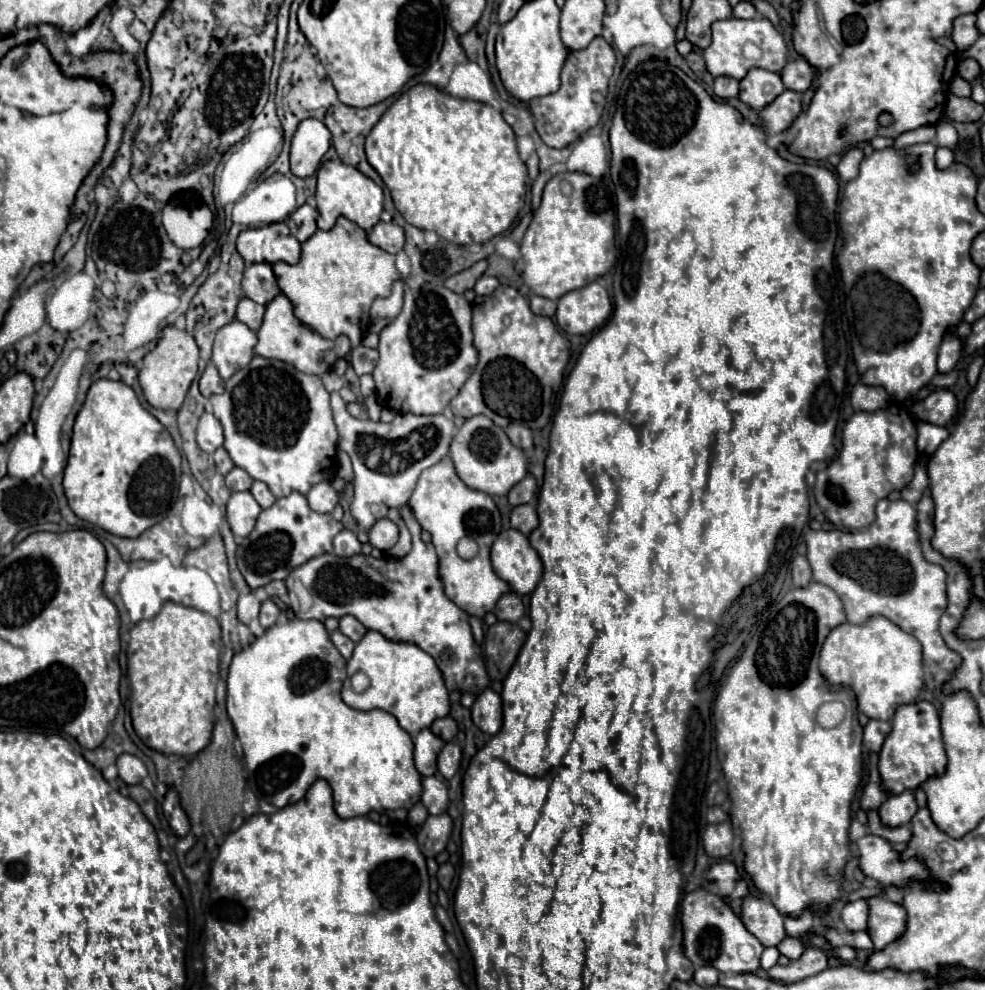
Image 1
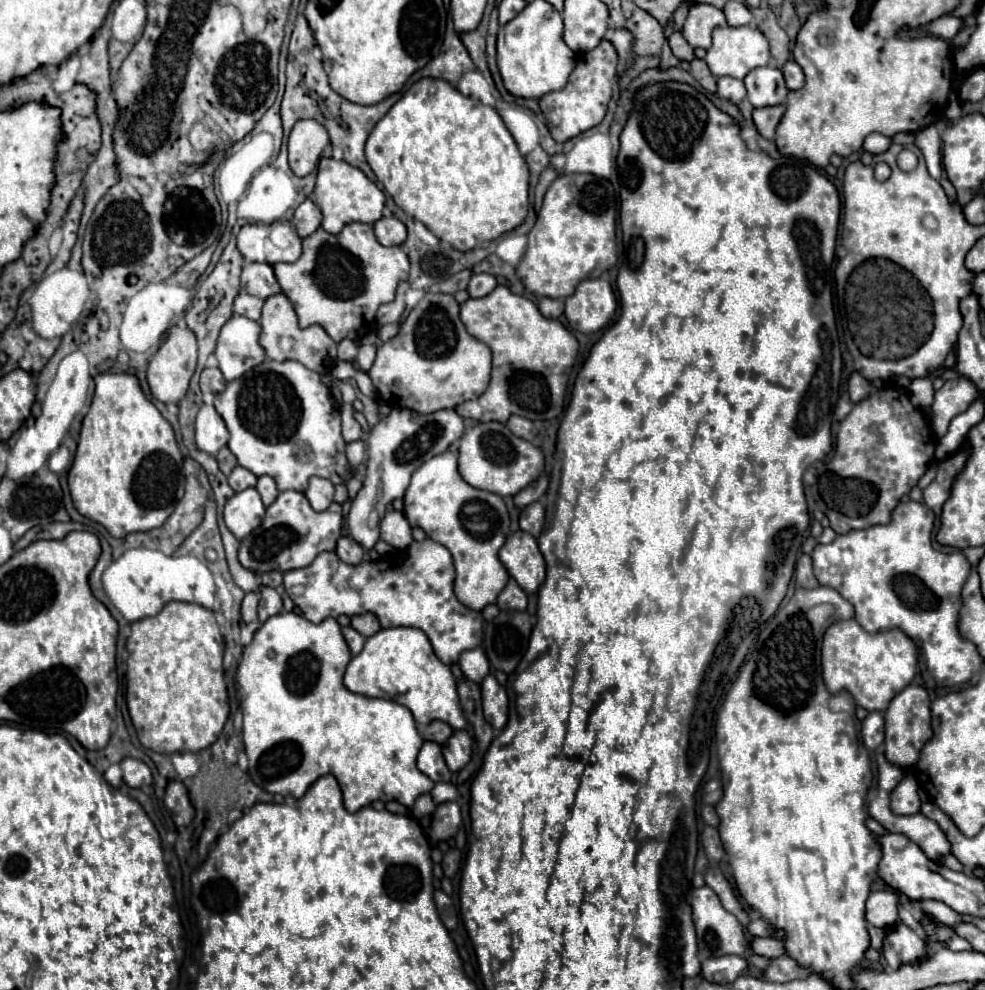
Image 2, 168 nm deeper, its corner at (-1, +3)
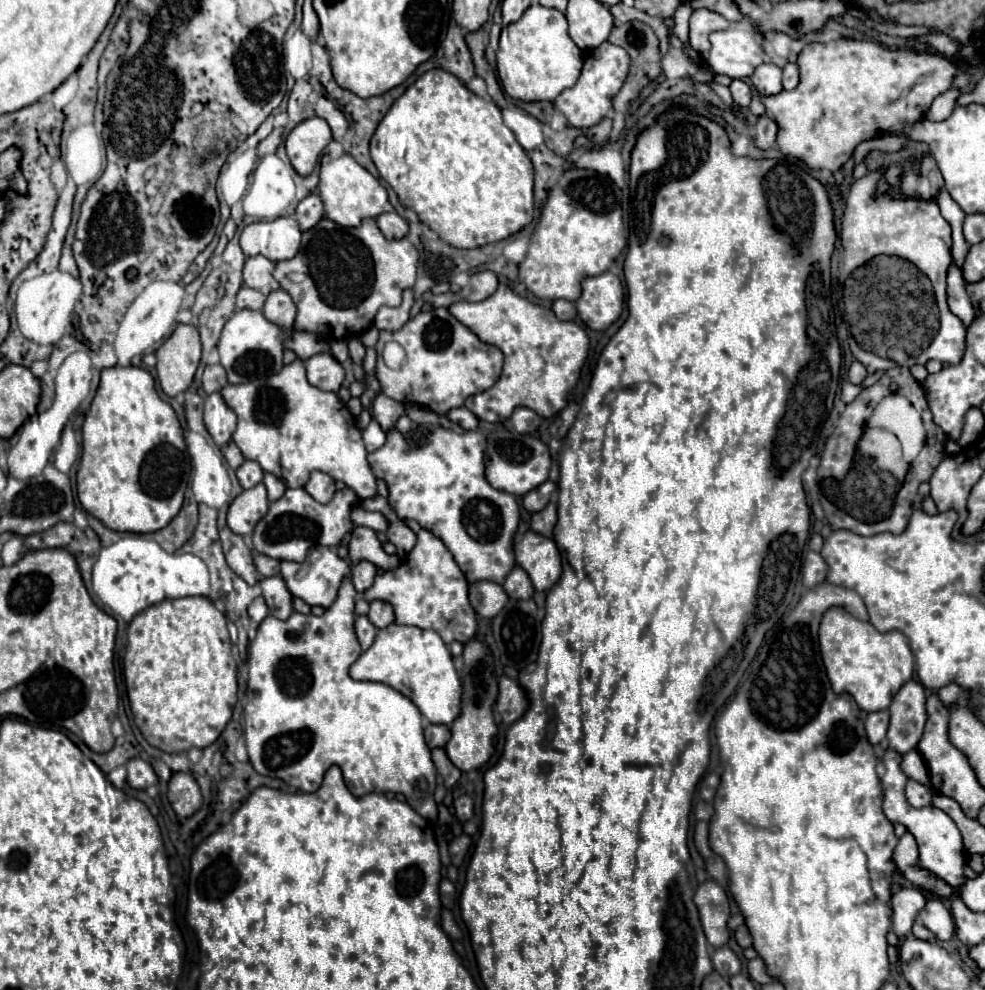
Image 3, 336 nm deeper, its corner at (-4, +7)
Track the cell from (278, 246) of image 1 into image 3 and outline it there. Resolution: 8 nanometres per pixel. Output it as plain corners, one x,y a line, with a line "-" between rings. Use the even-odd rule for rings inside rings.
279,217
275,221
257,221
243,229
241,249
247,257
263,255
273,263
297,255
301,243
301,229
293,217

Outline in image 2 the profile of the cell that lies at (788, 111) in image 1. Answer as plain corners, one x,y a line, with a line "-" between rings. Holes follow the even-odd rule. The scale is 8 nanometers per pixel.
784,103
774,105
770,109
754,109
752,117
754,117
754,125
756,125
758,133
766,139
774,139
776,137
776,127
778,127
784,111
786,111

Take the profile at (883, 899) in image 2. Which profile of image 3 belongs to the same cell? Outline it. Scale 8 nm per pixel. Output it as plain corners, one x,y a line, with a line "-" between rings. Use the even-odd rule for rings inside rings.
905,887
893,895
893,931
897,937
905,937
907,933
911,933
913,921
925,907
925,901
925,895
915,887

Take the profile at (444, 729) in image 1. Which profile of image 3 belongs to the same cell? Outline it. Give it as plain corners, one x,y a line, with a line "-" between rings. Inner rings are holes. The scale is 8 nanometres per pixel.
429,725
425,729
425,741
429,745
429,749
435,749
435,747
445,747
447,741
451,737
451,731
447,725

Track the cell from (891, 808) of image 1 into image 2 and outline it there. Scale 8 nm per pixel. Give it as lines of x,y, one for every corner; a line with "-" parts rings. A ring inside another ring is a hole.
906,775
892,793
890,809
896,815
914,815
920,811
920,797
918,797
918,783
912,775

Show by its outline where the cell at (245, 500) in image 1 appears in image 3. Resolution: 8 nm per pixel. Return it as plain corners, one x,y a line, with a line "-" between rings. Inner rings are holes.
257,483
255,487
243,491
235,501
229,505
227,513
227,525
237,535
249,535
253,533
257,521
265,517
269,507
267,491
263,483

